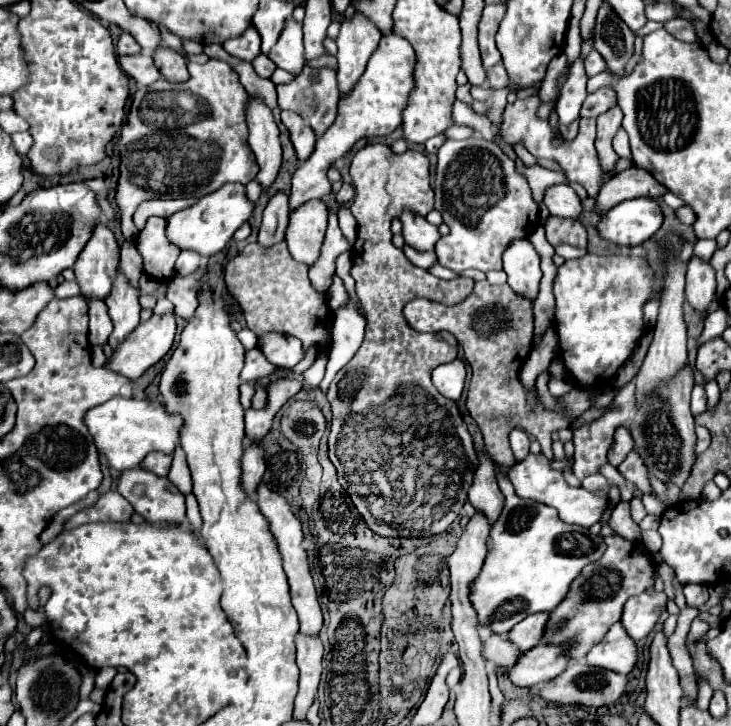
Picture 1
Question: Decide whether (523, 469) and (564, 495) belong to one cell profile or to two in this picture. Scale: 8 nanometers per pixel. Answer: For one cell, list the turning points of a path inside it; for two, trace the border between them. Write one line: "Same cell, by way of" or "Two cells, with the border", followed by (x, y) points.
Same cell, by way of (535, 493)

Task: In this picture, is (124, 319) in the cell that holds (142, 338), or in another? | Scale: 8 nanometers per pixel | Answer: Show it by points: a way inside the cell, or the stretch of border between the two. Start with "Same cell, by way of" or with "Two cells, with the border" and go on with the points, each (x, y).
Two cells, with the border (114, 349), (117, 349), (133, 333), (136, 326), (141, 323)

